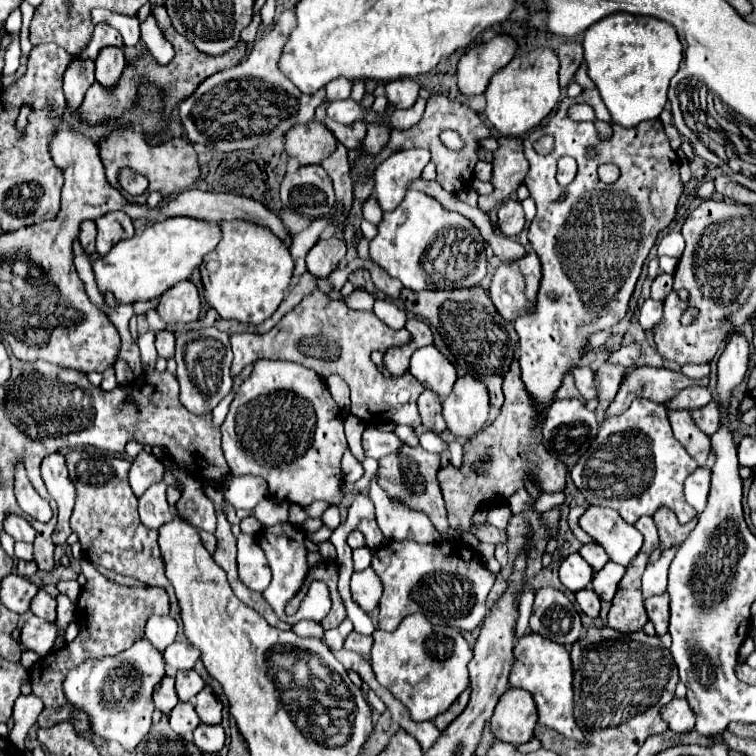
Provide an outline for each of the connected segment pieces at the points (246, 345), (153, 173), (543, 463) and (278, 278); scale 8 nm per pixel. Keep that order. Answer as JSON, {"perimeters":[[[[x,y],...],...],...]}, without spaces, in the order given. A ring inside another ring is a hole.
{"perimeters":[[[[313,291],[287,313],[269,333],[237,333],[231,335],[231,349],[235,353],[231,375],[237,377],[245,365],[257,359],[287,359],[297,361],[309,369],[315,369],[323,379],[339,375],[351,387],[351,415],[365,423],[399,423],[419,427],[421,417],[417,411],[417,397],[423,393],[423,385],[407,371],[401,377],[385,377],[371,361],[371,351],[385,351],[391,345],[403,345],[409,341],[407,329],[387,327],[373,311],[353,311],[341,299],[329,299],[321,291]]],[[[129,125],[129,129],[125,129],[123,133],[113,133],[109,135],[103,143],[101,143],[101,161],[105,165],[105,173],[107,173],[107,181],[119,189],[131,203],[145,203],[147,195],[151,191],[159,191],[163,197],[169,197],[173,193],[181,193],[185,189],[189,189],[197,179],[199,179],[199,163],[197,163],[197,153],[193,149],[193,145],[185,139],[171,139],[169,143],[161,143],[161,145],[149,145],[143,139],[143,131],[139,125]],[[129,167],[131,171],[143,175],[149,179],[151,189],[147,189],[147,193],[143,193],[141,197],[131,197],[127,195],[121,185],[119,185],[119,171]]],[[[517,355],[511,363],[511,371],[505,375],[503,393],[505,405],[499,417],[473,439],[469,439],[469,443],[465,443],[463,467],[455,469],[449,465],[439,471],[439,481],[449,513],[449,525],[453,529],[467,529],[477,509],[485,507],[489,501],[501,503],[505,497],[521,489],[525,473],[533,473],[543,491],[547,493],[557,493],[565,489],[567,467],[559,463],[555,457],[551,457],[541,445],[541,435],[537,431],[541,423],[537,421],[537,409],[523,387]]],[[[223,221],[221,227],[223,227],[223,237],[219,245],[205,257],[205,263],[201,265],[201,271],[207,269],[207,263],[213,265],[213,269],[207,269],[207,271],[217,269],[217,301],[209,301],[209,305],[225,320],[259,325],[265,319],[269,319],[277,311],[279,303],[285,299],[291,287],[291,275],[295,269],[295,261],[287,245],[265,227],[257,227],[257,225],[249,225],[241,221]]]]}

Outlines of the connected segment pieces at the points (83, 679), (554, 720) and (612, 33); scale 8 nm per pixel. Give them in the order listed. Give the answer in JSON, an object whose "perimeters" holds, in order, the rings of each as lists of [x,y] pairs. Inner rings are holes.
{"perimeters":[[[[139,639],[133,647],[115,657],[89,659],[77,665],[63,683],[63,693],[73,707],[83,709],[93,725],[93,731],[105,741],[117,741],[127,751],[135,751],[141,739],[149,733],[153,713],[153,689],[165,677],[163,655],[147,641]]],[[[529,633],[519,637],[515,645],[515,665],[509,677],[511,687],[525,689],[533,695],[539,711],[539,723],[547,725],[561,735],[575,739],[579,743],[585,743],[583,731],[579,729],[575,715],[573,715],[573,665],[567,647],[547,641],[545,637],[539,637],[537,633]]],[[[613,13],[587,29],[583,51],[589,77],[611,113],[611,121],[635,127],[641,121],[659,117],[667,103],[669,81],[683,59],[683,47],[673,25],[655,17]]]]}

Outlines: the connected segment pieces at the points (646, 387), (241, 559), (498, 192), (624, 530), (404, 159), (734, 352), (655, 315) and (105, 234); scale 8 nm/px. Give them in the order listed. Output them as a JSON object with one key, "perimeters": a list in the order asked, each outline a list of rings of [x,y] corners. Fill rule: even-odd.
{"perimeters":[[[[639,367],[621,381],[619,393],[607,409],[607,417],[623,413],[633,397],[649,397],[651,401],[663,403],[669,397],[675,397],[675,393],[679,393],[685,387],[707,385],[707,383],[709,377],[689,379],[681,371],[671,371],[665,367]]],[[[239,533],[237,537],[237,563],[239,563],[239,577],[241,581],[257,591],[263,593],[271,581],[271,569],[267,565],[267,557],[259,543],[255,541],[255,535]]],[[[501,137],[501,147],[493,153],[493,187],[495,191],[487,197],[479,197],[479,209],[491,215],[501,201],[523,183],[529,171],[529,161],[523,155],[521,137]]],[[[591,505],[579,523],[607,551],[609,559],[623,567],[633,561],[643,545],[643,535],[633,525],[625,523],[615,509]]],[[[405,149],[389,155],[375,169],[375,195],[383,211],[393,211],[405,197],[407,185],[421,177],[423,167],[429,163],[427,149]]],[[[733,327],[733,329],[729,329],[725,351],[721,353],[719,363],[717,363],[717,367],[719,367],[717,369],[719,371],[717,393],[725,405],[731,397],[731,391],[745,379],[747,361],[749,361],[749,341],[745,339],[743,331]]],[[[647,299],[639,309],[639,325],[643,331],[653,331],[663,321],[663,301]]],[[[121,211],[105,213],[95,223],[97,223],[97,253],[99,255],[107,255],[115,243],[133,237],[131,217],[127,217]]]]}

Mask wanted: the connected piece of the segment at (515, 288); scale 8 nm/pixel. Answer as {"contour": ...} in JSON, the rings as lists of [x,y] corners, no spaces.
{"contour":[[[517,261],[503,263],[495,269],[495,275],[489,287],[489,295],[497,311],[507,321],[513,321],[515,317],[531,309],[531,303],[525,297],[525,279],[523,279],[523,273]]]}

